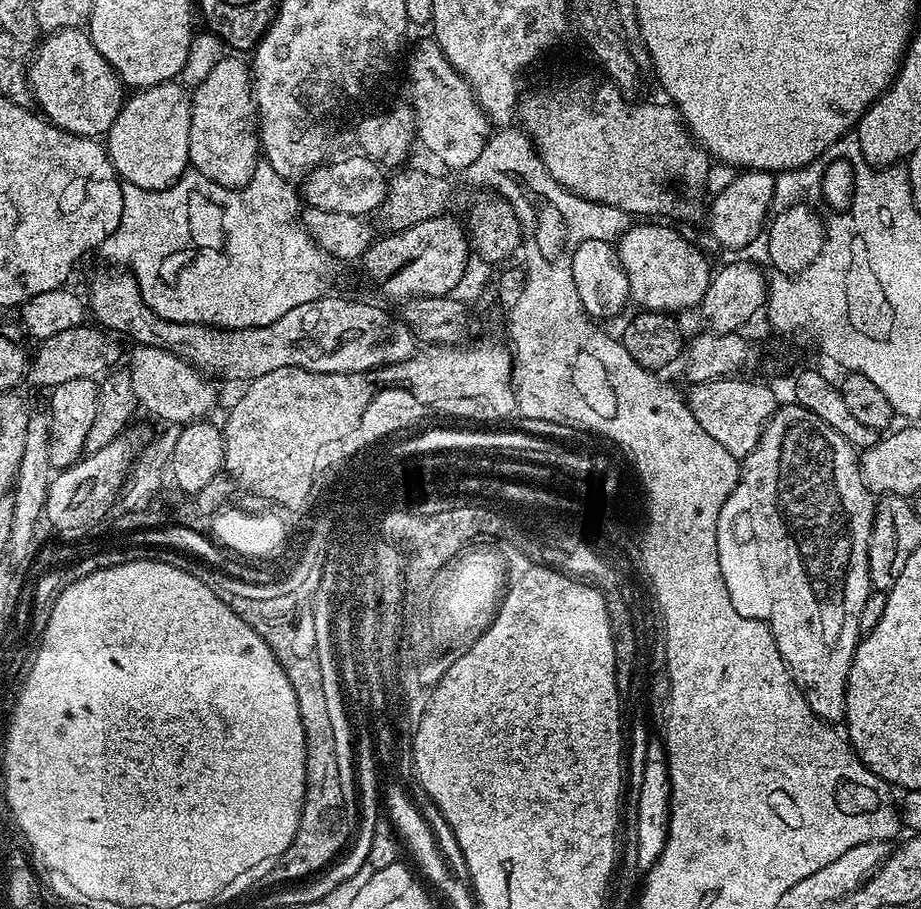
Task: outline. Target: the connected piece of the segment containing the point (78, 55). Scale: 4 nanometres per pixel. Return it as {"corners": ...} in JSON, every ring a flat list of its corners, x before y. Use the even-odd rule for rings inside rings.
{"corners":[[83,27,63,28,47,33,39,41,28,66,28,86,31,97,40,106,39,111,62,132,73,132,76,136,103,137,114,124,126,99,126,85,119,74,102,58,94,42]]}

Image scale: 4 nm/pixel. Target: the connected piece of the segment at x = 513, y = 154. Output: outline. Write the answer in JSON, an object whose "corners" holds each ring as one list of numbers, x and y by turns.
{"corners":[[516,126,495,129,478,158,464,169,464,176,476,185,474,187,487,186,504,200,509,200,514,214,518,215,524,263,523,284,532,284,532,256,536,256,536,268,540,268,540,272,544,272,544,268,552,268,552,264,564,264,564,268,568,268,568,276,571,276,573,253,578,245,597,236,619,235,630,224,627,213,620,209,584,199,562,187,546,170,531,136]]}

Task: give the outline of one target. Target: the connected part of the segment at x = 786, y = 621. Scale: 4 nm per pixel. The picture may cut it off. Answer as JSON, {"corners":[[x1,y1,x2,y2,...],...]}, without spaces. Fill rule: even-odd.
{"corners":[[795,402,781,403,769,418,753,452,742,460,740,481,726,498,722,506,722,514,718,514,718,562,722,570,722,578,726,582,726,590,730,594,730,602,734,602,734,610,738,610,742,618,760,620,763,624,767,624,785,664,788,665,788,672,792,675,797,688,804,693,810,710,814,710,814,714,820,719,829,722,840,722,844,719,846,706,844,691,848,685,848,675,856,653,856,645,862,639,860,630,862,606,866,606,866,598,872,588,872,579,868,573,868,547,875,517,876,500,860,473,857,449,852,447,849,440,842,438,838,430,822,422,818,414,810,414,810,410,806,410,801,404]]}

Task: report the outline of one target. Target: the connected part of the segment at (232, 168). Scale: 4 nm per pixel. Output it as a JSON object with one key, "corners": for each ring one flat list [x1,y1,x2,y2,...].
{"corners":[[221,58,206,82,191,89,189,158,193,169,224,187,248,184,261,155,254,81,247,63]]}

